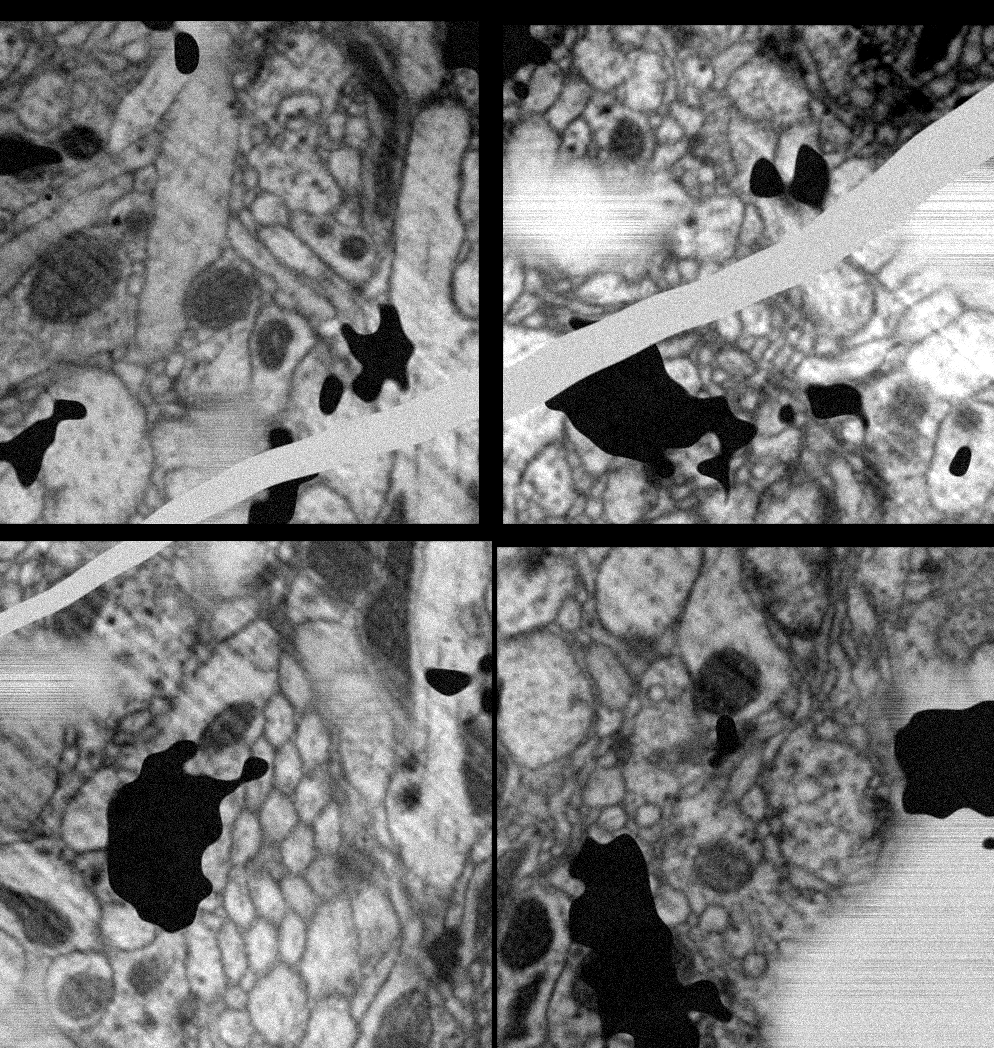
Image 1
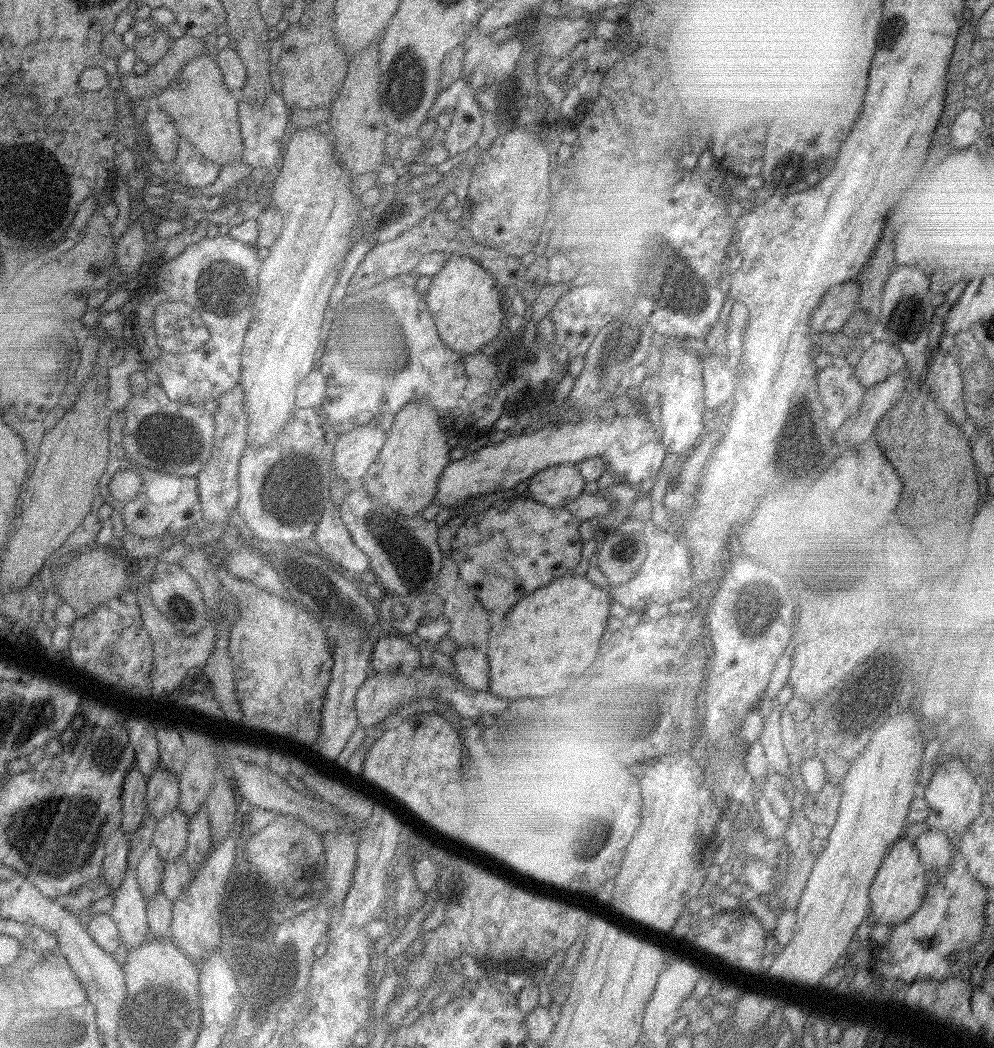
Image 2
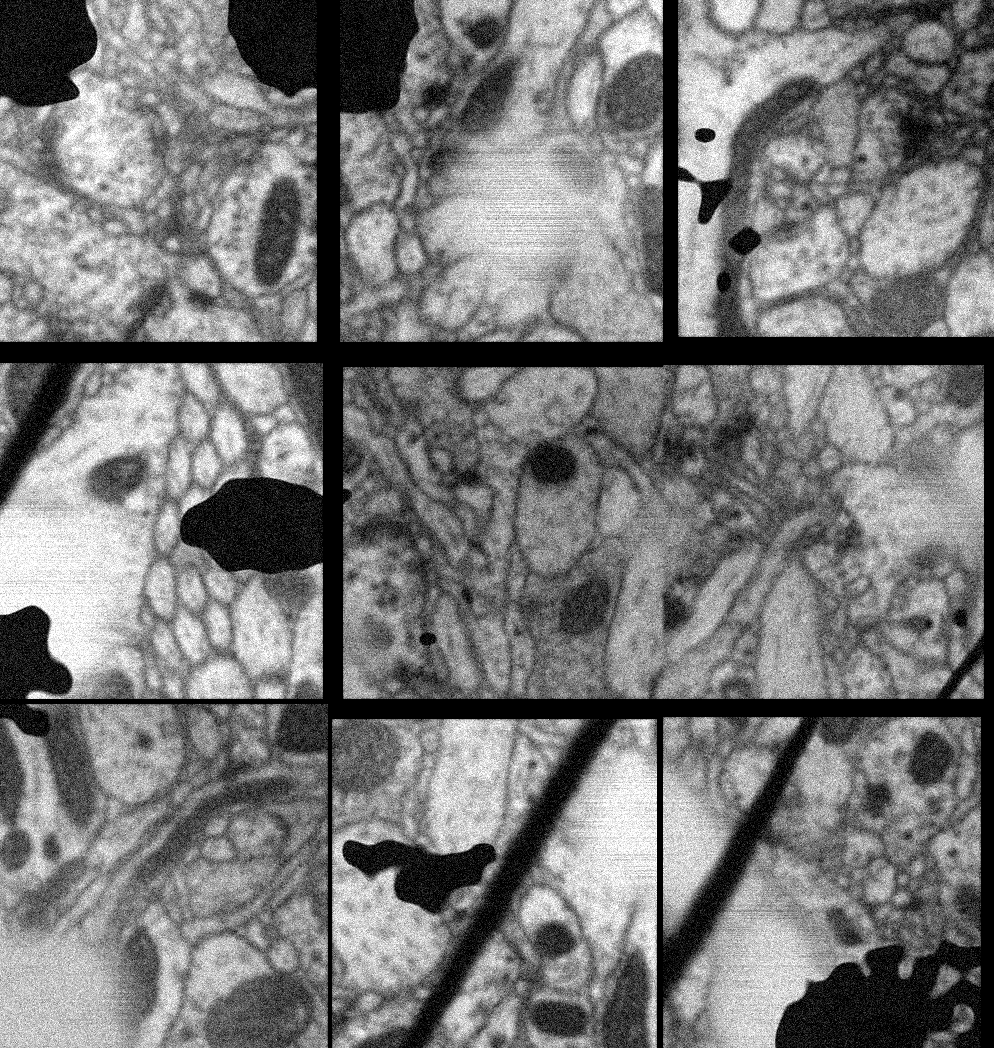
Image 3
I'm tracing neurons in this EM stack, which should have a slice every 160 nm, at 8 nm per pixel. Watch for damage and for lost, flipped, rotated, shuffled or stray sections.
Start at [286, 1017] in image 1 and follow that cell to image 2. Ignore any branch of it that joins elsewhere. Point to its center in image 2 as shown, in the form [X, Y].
[159, 1020]

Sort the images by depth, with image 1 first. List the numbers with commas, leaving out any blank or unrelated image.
1, 3, 2

